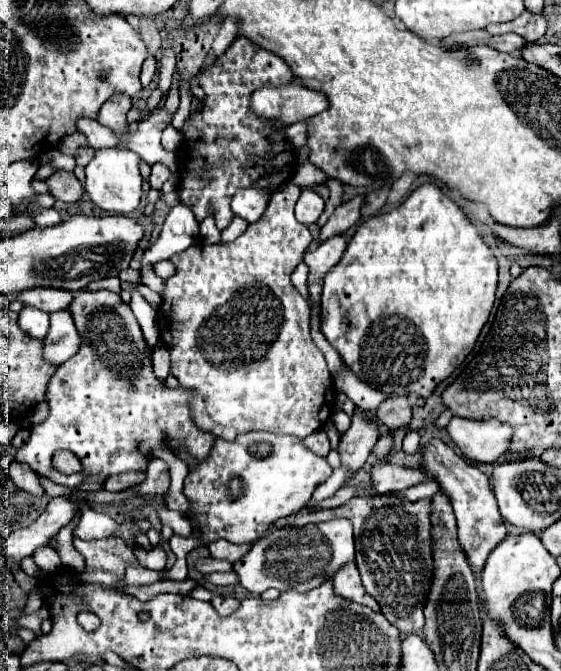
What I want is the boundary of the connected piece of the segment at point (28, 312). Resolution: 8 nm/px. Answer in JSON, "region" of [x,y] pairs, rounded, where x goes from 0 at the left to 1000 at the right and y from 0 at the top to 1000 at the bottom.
{"region":[[[41,458],[34,463],[34,487],[62,505],[80,505],[87,493],[87,466],[62,458]]]}

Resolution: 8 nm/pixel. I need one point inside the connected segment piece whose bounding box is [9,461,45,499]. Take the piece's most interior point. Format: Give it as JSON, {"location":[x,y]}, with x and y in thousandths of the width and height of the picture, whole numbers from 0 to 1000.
{"location":[41,711]}

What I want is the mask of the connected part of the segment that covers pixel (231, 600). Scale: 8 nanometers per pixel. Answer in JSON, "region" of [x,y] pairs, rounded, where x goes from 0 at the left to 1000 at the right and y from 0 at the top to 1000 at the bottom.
{"region":[[[383,887],[376,893],[376,902],[383,905],[383,911],[390,917],[412,917],[419,908],[426,908],[426,893],[415,890],[415,887]]]}

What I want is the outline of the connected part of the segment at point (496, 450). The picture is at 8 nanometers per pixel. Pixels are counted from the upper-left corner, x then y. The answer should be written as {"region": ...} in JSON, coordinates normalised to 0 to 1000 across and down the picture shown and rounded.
{"region":[[[807,621],[797,633],[800,651],[825,672],[825,678],[847,690],[882,690],[911,660],[911,633],[886,624],[843,627]]]}

